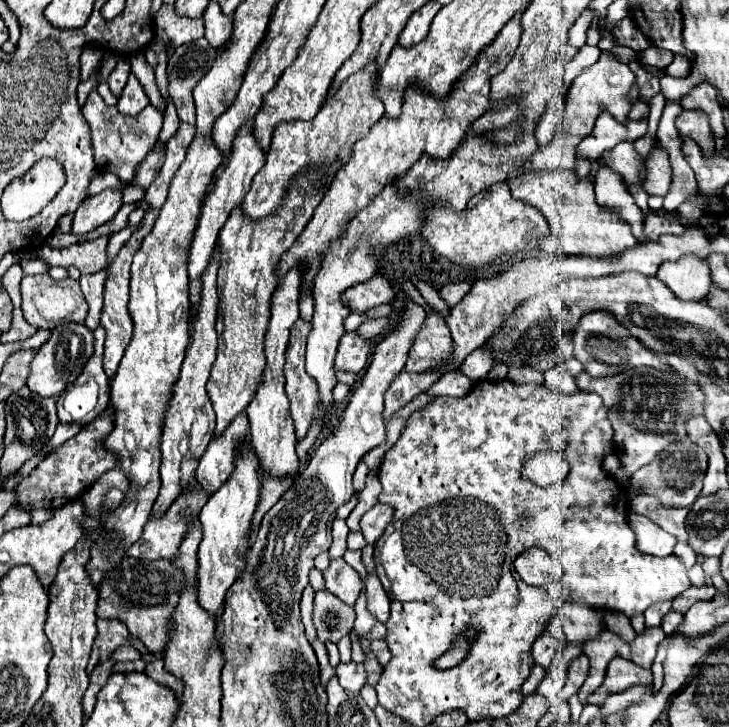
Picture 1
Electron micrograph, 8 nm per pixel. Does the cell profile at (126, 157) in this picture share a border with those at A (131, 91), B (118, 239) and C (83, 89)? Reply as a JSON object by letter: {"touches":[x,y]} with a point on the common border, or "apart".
{"A":{"touches":[131,115]},"B":"apart","C":{"touches":[88,95]}}

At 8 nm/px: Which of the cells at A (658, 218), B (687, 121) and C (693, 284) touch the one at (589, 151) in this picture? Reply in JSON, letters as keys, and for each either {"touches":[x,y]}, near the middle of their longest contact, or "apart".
{"A":"apart","B":"apart","C":"apart"}

